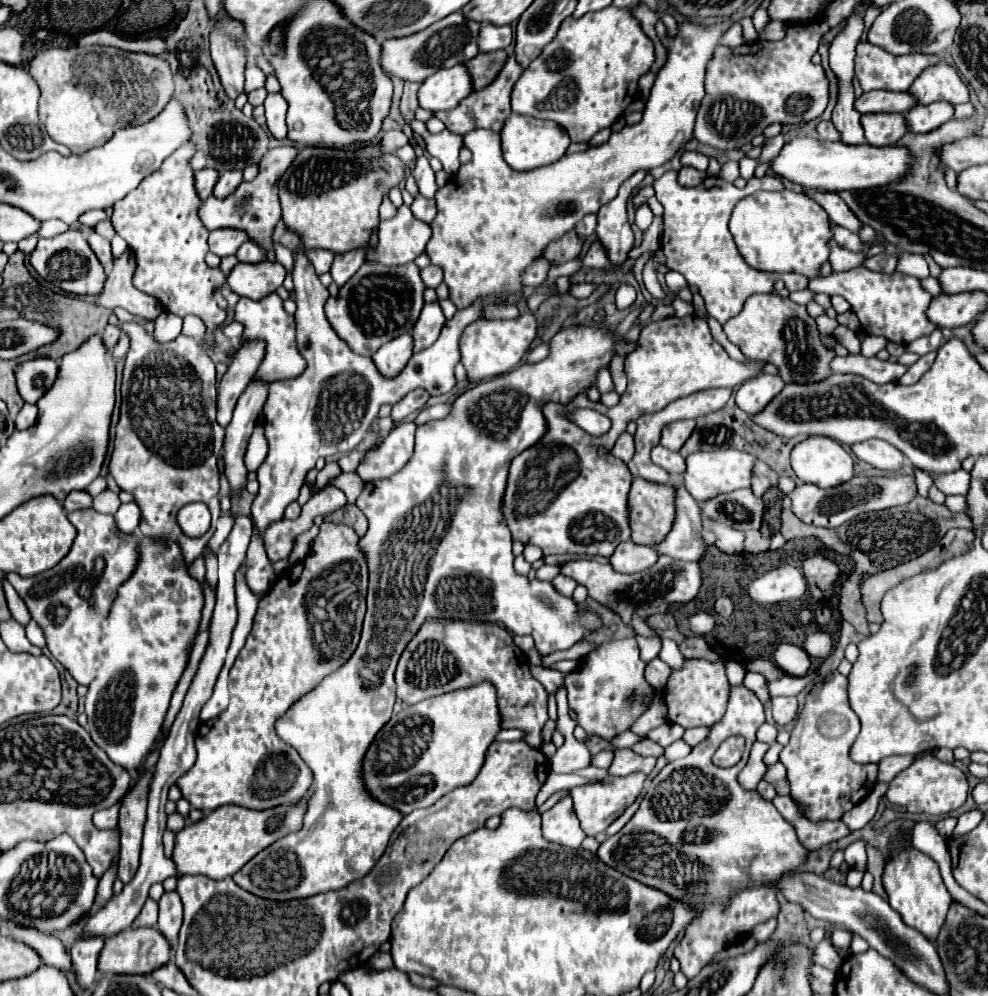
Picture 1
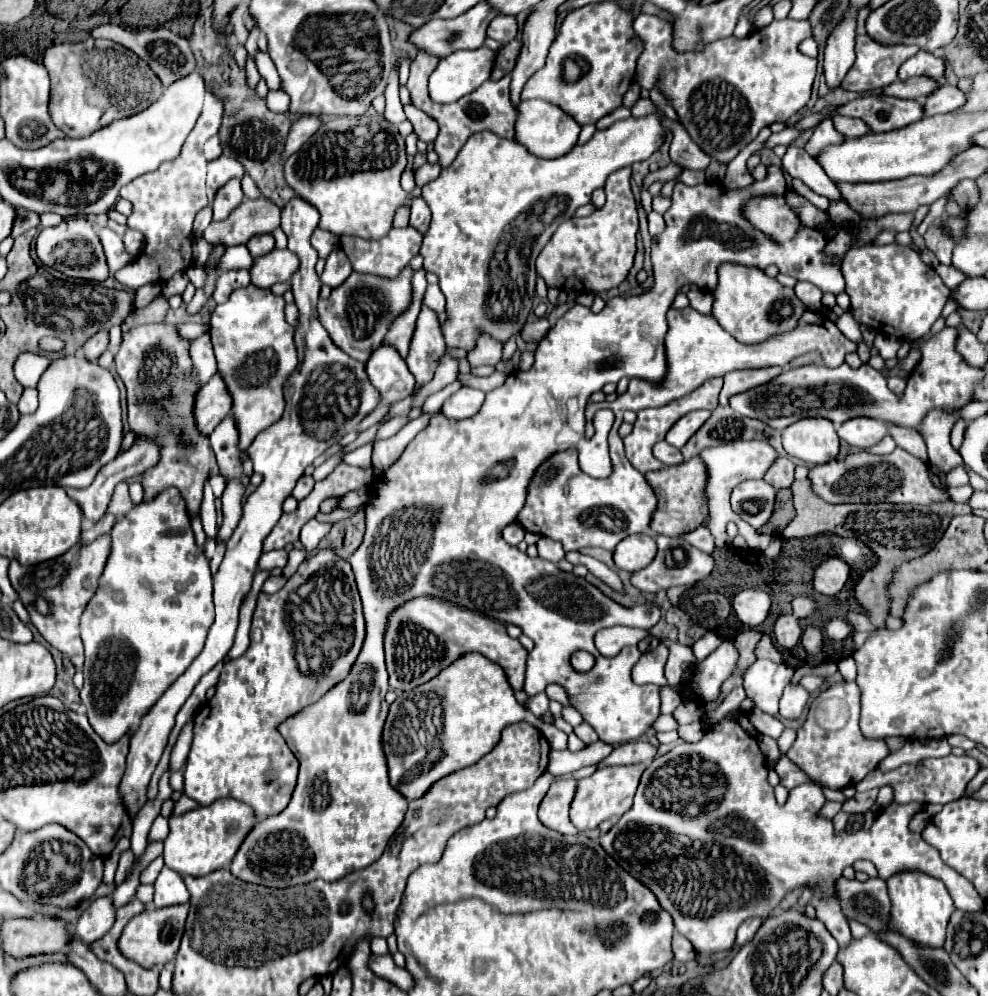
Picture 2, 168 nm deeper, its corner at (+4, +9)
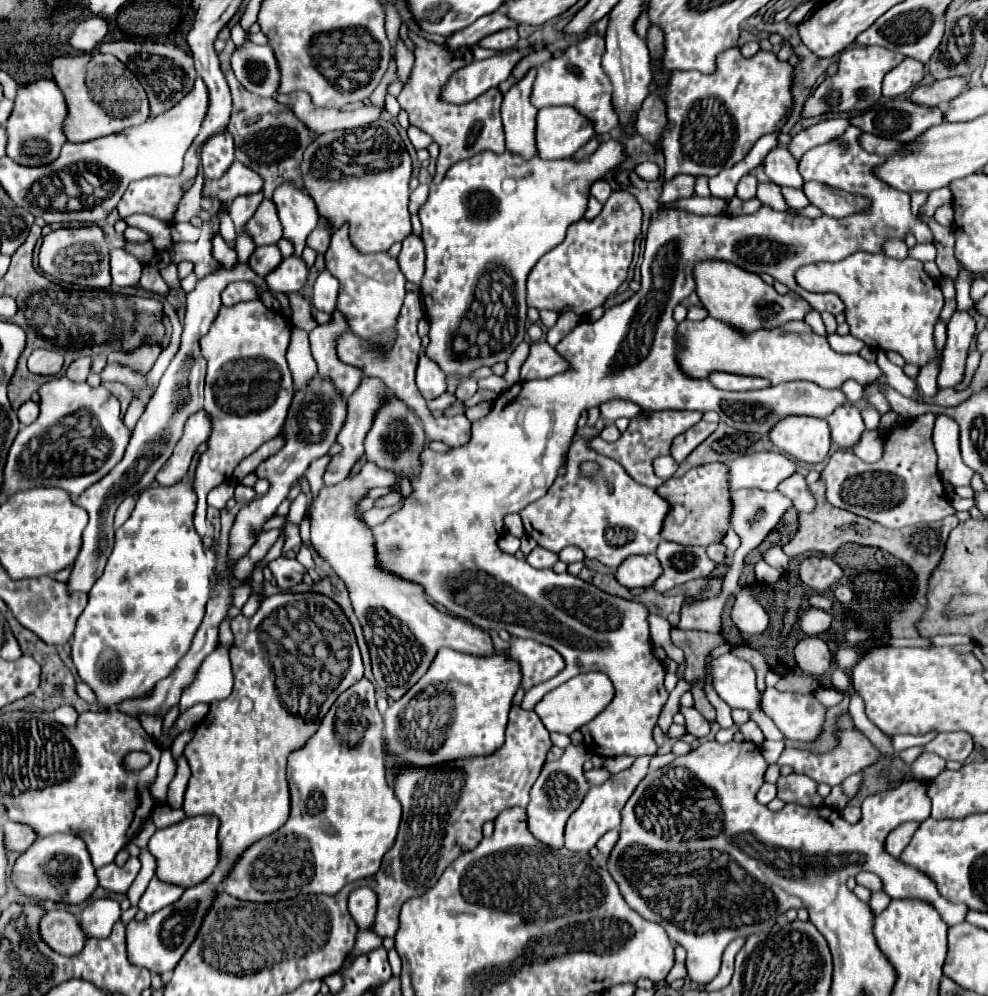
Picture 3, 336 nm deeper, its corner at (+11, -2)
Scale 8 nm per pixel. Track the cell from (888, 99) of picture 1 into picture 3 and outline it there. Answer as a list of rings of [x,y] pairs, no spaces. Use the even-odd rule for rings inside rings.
[[[949,77],[943,81],[935,81],[933,85],[915,87],[909,95],[909,101],[917,105],[927,105],[927,107],[939,107],[943,103],[945,107],[953,97],[957,97],[965,89],[967,89],[965,77]]]

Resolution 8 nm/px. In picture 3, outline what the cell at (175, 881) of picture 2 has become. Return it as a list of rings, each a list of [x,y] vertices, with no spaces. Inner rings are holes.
[[[153,877],[147,891],[143,893],[143,897],[139,901],[139,909],[145,915],[153,915],[155,911],[179,901],[183,891],[185,889],[179,885],[169,885],[169,883],[163,883],[159,877]]]

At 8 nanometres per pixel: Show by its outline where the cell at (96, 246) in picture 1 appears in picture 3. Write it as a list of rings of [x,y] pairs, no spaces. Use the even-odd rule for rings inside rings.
[[[111,249],[111,277],[119,287],[131,287],[139,283],[143,265],[123,249]]]

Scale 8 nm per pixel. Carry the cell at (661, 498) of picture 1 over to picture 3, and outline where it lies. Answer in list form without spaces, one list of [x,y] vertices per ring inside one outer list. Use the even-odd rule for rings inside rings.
[[[707,463],[701,467],[693,467],[679,479],[667,479],[655,491],[671,505],[661,537],[665,541],[673,541],[679,545],[701,545],[707,547],[711,543],[719,543],[729,527],[729,479],[725,477],[723,463]]]

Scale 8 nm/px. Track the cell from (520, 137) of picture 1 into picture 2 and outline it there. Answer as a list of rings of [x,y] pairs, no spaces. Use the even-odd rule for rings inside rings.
[[[526,100],[516,110],[518,110],[516,140],[524,144],[532,154],[540,158],[560,158],[566,152],[570,152],[578,142],[578,134],[582,126],[570,114],[560,110],[556,104],[544,100]]]

